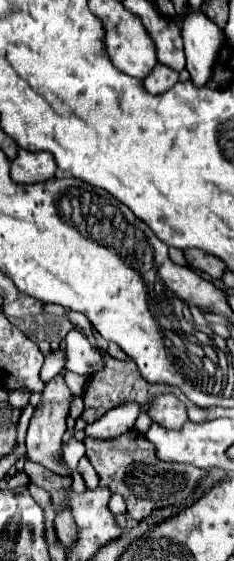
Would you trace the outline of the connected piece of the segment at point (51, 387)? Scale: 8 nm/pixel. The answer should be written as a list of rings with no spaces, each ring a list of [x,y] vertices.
[[[58,374],[56,378],[52,378],[42,394],[40,404],[36,406],[36,412],[30,420],[30,428],[26,434],[26,448],[28,448],[28,458],[34,462],[40,462],[42,466],[46,466],[48,470],[52,470],[58,476],[70,476],[70,468],[68,464],[64,464],[62,458],[62,434],[66,432],[66,416],[68,416],[68,408],[70,408],[70,398],[72,392],[68,390],[68,386],[64,384],[64,376]]]

